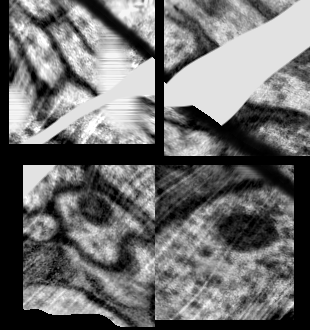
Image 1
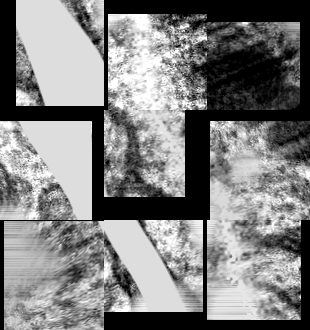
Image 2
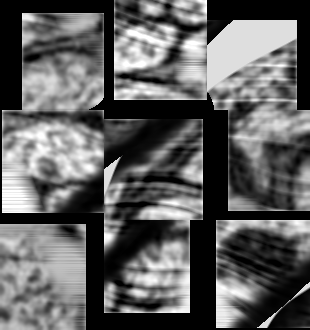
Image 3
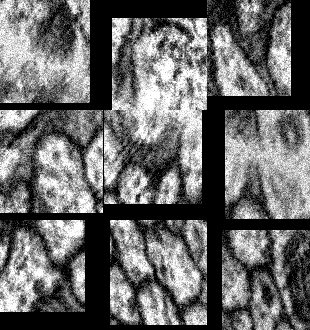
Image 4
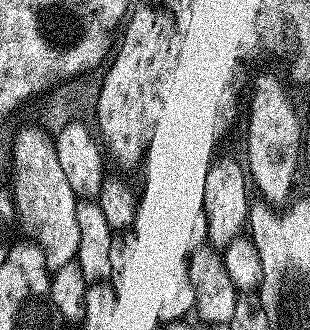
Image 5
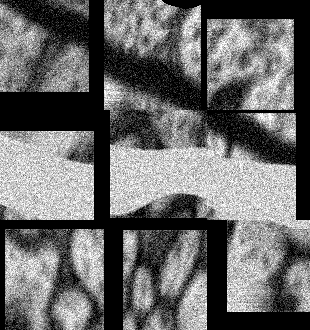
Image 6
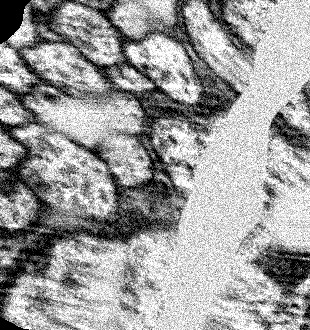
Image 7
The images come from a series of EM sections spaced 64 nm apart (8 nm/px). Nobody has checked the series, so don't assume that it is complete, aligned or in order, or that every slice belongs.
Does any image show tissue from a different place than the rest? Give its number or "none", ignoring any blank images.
2

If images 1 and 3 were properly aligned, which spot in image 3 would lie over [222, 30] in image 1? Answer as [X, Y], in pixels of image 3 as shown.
[175, 215]

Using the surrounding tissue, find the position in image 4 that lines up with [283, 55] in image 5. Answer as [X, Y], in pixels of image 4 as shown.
[222, 15]

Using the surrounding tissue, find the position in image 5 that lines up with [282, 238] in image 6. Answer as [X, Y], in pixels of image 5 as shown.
[14, 177]

